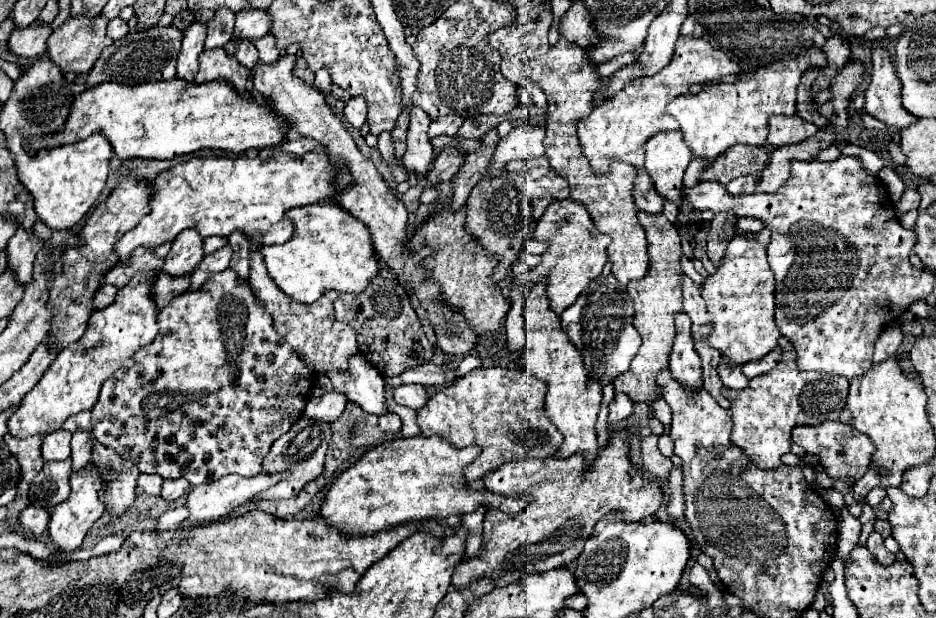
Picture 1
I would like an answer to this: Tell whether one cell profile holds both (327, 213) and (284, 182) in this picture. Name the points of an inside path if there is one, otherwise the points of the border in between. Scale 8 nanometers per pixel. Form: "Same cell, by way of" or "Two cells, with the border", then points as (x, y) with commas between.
Two cells, with the border (261, 246), (282, 245), (292, 239), (292, 236), (295, 235), (295, 228), (292, 219), (287, 215), (289, 211), (297, 207), (331, 201)

